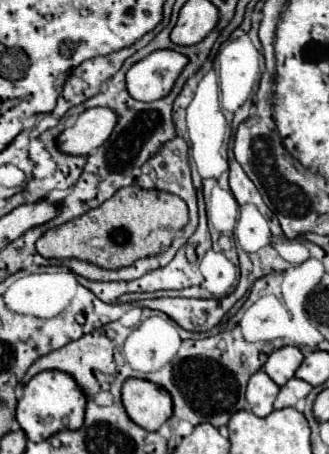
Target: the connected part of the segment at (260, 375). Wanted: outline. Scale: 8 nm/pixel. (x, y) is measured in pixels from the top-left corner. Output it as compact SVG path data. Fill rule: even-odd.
M260 369L250 377L248 389L246 389L246 399L252 407L252 413L258 417L266 417L268 413L272 413L272 403L278 395L280 387Z

